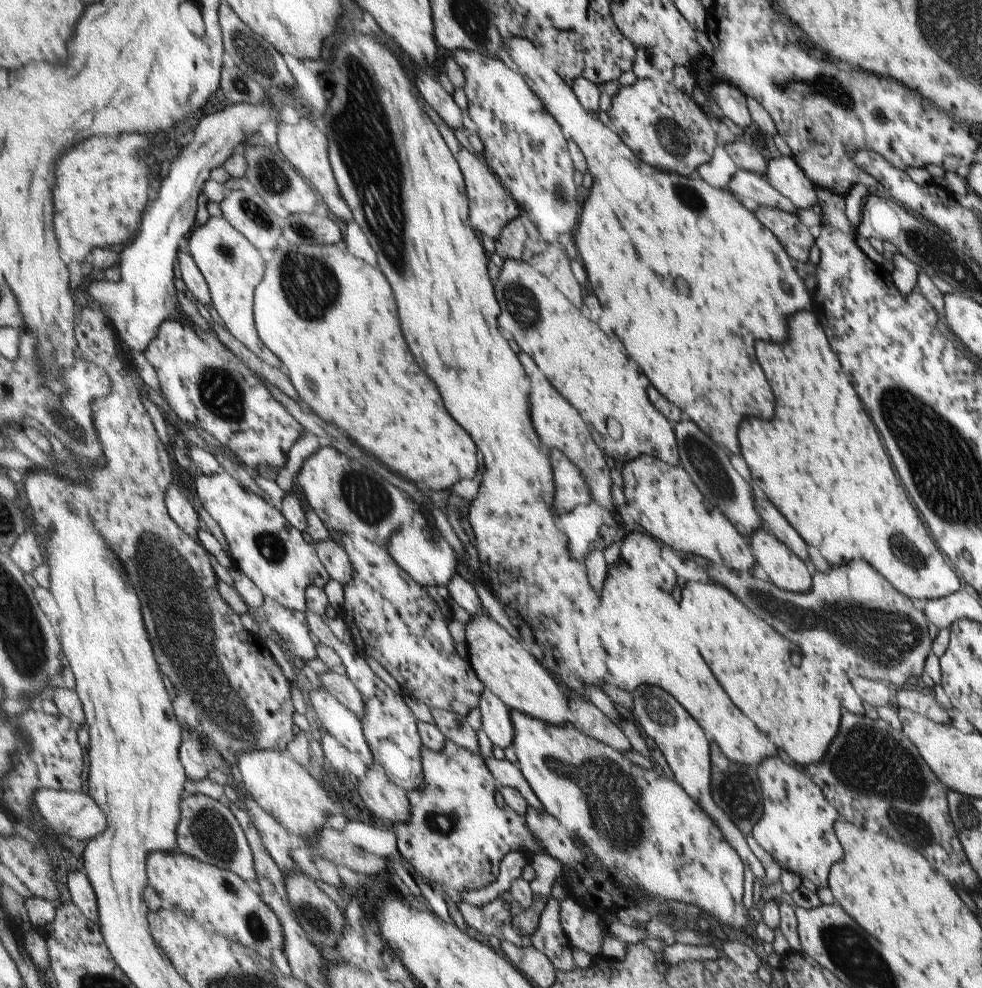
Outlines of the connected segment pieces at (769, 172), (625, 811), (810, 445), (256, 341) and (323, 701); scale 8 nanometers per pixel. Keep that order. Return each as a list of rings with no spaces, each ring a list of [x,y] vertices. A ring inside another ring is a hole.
[[[791,158],[768,160],[763,176],[795,208],[805,210],[805,208],[811,209],[817,205],[818,201],[815,200],[815,196],[809,196],[809,192],[811,192],[809,190],[809,180],[807,180],[807,184],[803,182],[803,172],[795,166],[795,162]]]
[[[512,709],[511,715],[513,726],[515,727],[514,750],[520,764],[521,772],[529,781],[535,794],[541,799],[543,808],[547,809],[557,820],[569,828],[569,830],[577,830],[579,838],[583,840],[585,845],[600,858],[600,861],[605,867],[616,867],[623,874],[627,875],[637,887],[641,888],[647,893],[661,897],[666,900],[675,900],[675,902],[685,902],[685,904],[693,904],[697,908],[712,916],[724,930],[733,932],[736,929],[743,929],[743,924],[747,923],[747,916],[745,916],[745,908],[741,904],[741,894],[743,894],[743,864],[739,860],[739,855],[732,849],[732,845],[724,838],[724,835],[717,830],[712,819],[704,812],[703,808],[693,802],[688,794],[685,794],[683,788],[679,788],[675,781],[664,778],[661,771],[656,767],[652,770],[645,770],[640,768],[625,758],[625,753],[607,746],[596,739],[585,736],[575,725],[569,723],[566,725],[556,725],[548,723],[547,721],[533,718],[521,711]]]
[[[799,311],[790,315],[786,321],[788,336],[785,338],[785,342],[779,342],[779,344],[775,344],[775,342],[757,342],[757,362],[765,362],[767,364],[765,378],[769,378],[769,382],[773,382],[775,418],[769,420],[769,422],[763,422],[763,420],[757,420],[757,418],[749,418],[749,422],[745,422],[745,430],[741,428],[741,442],[739,444],[745,446],[745,454],[740,452],[740,456],[745,461],[745,464],[749,466],[748,469],[751,470],[750,475],[753,484],[759,486],[759,490],[765,494],[765,498],[783,514],[783,518],[802,540],[806,544],[809,544],[809,546],[813,546],[813,548],[819,550],[821,556],[825,558],[831,568],[840,567],[843,560],[855,560],[855,558],[865,560],[871,566],[875,566],[875,569],[880,571],[881,574],[884,574],[885,578],[889,578],[889,582],[893,582],[892,586],[901,591],[901,594],[913,598],[914,601],[924,602],[956,593],[959,590],[959,578],[949,568],[949,564],[945,562],[943,554],[935,548],[935,544],[931,542],[931,538],[929,538],[923,522],[919,520],[915,508],[907,500],[903,486],[899,484],[897,476],[893,474],[891,462],[889,462],[889,458],[887,458],[887,454],[885,454],[885,450],[883,450],[883,446],[879,442],[879,436],[877,436],[877,432],[875,432],[869,416],[865,414],[865,410],[863,410],[857,394],[853,392],[853,386],[849,384],[849,380],[841,372],[841,366],[839,366],[835,354],[831,352],[831,348],[829,348],[829,344],[825,340],[825,334],[823,334],[823,330],[821,330],[821,326],[817,322],[817,318],[809,311]],[[893,536],[903,536],[903,540],[913,550],[911,554],[903,554],[903,560],[897,560],[897,556],[893,556],[893,550],[891,550],[891,538]]]
[[[210,216],[207,222],[191,233],[187,243],[191,254],[208,280],[212,294],[212,306],[218,312],[229,332],[242,342],[251,352],[271,366],[283,368],[282,360],[260,337],[256,327],[255,302],[256,290],[266,276],[267,261],[261,252],[228,219]]]
[[[316,688],[310,693],[310,700],[322,729],[359,756],[367,768],[374,766],[376,760],[365,738],[362,719],[324,689]]]

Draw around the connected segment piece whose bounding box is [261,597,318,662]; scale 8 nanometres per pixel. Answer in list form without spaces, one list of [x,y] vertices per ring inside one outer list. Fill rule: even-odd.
[[[264,597],[261,607],[270,627],[279,634],[287,649],[295,657],[301,658],[303,662],[318,658],[309,622],[303,612],[282,606],[270,597]]]

